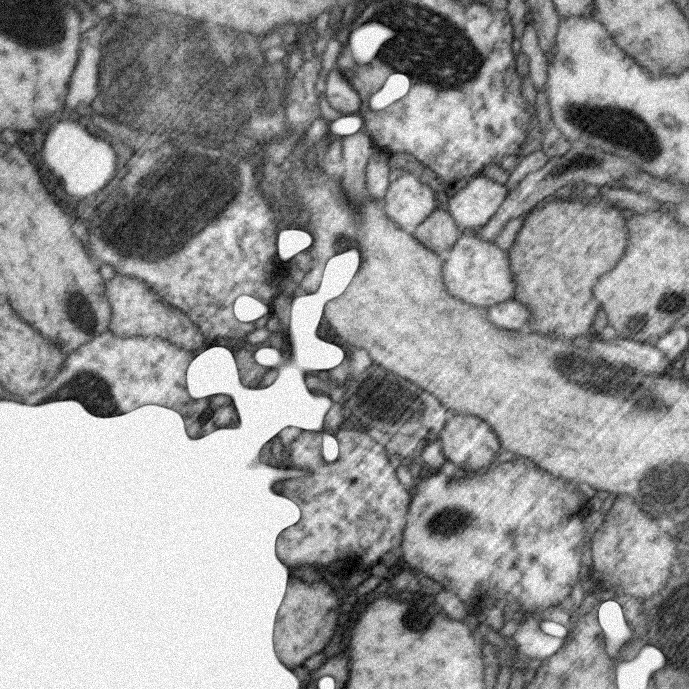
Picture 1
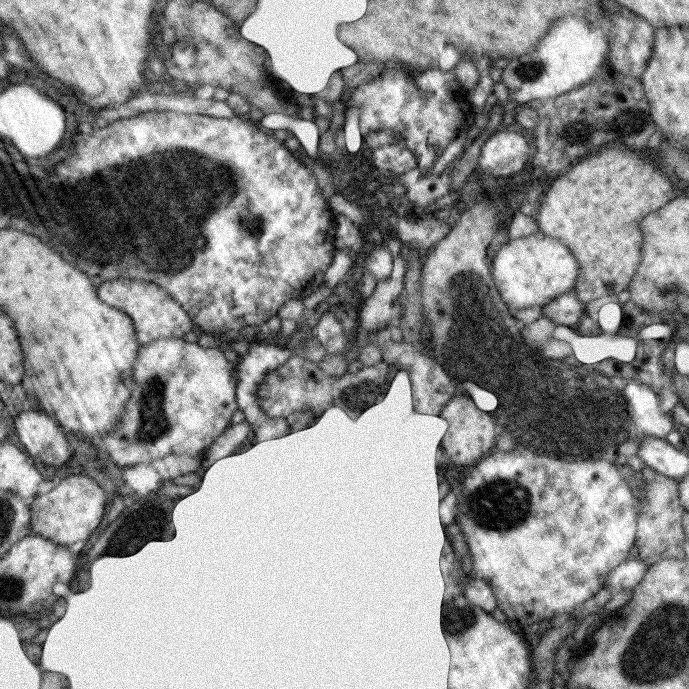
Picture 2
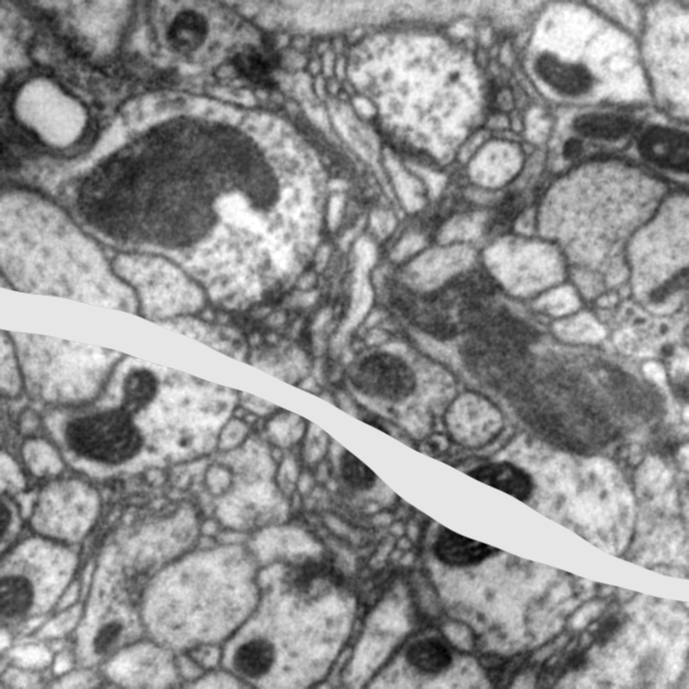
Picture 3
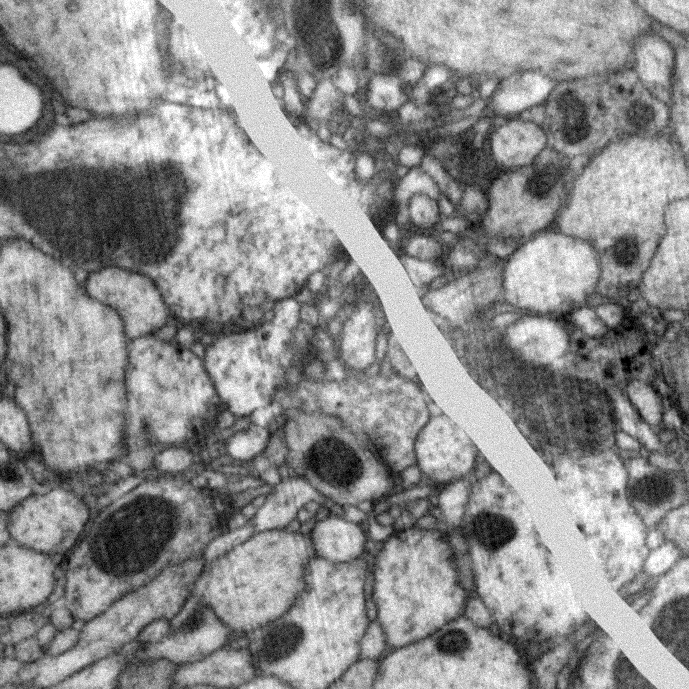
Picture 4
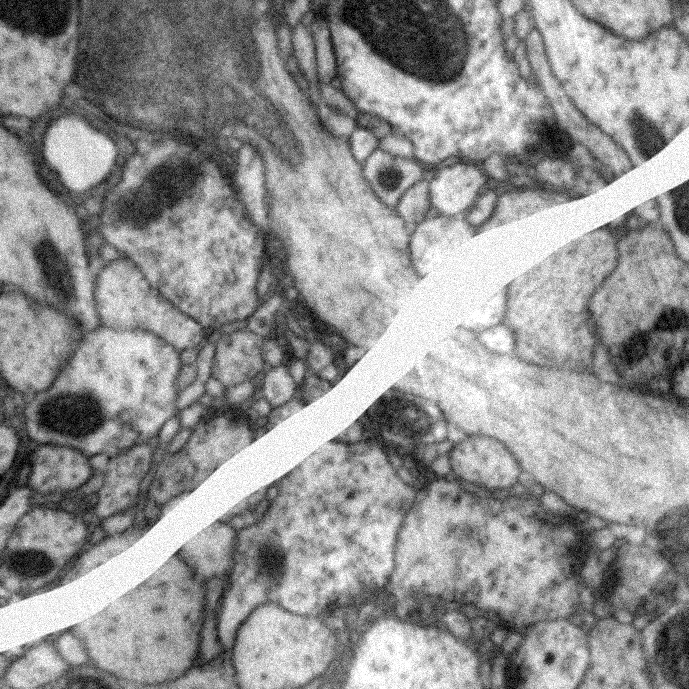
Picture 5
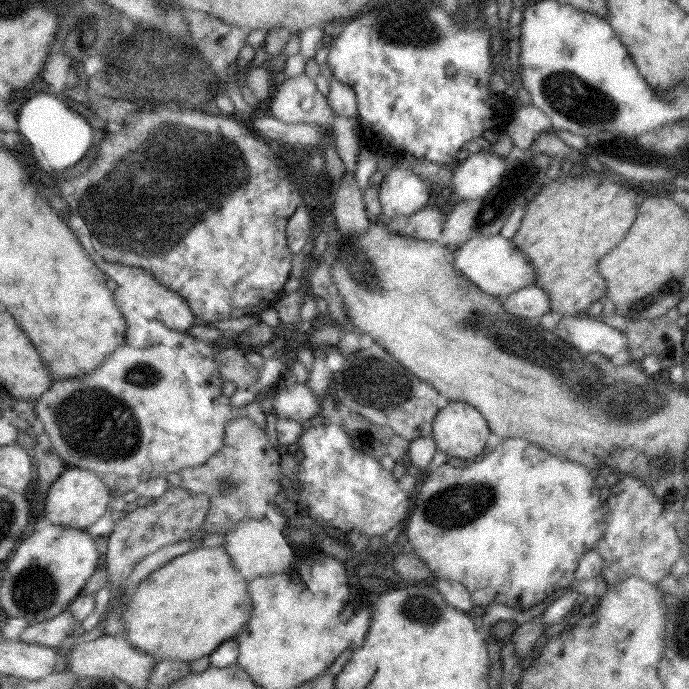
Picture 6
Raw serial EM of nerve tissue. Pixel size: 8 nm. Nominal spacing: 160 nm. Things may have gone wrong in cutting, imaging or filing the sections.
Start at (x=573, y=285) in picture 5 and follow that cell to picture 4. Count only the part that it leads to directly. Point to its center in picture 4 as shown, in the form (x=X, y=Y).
(x=618, y=202)

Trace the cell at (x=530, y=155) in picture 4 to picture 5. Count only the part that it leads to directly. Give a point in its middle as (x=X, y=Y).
(x=455, y=187)

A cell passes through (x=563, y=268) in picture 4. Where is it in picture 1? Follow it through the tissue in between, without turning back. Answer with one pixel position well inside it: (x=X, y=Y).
(x=476, y=272)

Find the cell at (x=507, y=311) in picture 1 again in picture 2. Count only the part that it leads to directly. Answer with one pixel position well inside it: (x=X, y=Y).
(x=567, y=311)

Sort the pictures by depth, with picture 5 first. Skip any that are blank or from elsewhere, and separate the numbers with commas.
5, 1, 6, 3, 2, 4

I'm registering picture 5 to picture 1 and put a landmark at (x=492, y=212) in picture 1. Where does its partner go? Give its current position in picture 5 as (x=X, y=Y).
(x=475, y=187)

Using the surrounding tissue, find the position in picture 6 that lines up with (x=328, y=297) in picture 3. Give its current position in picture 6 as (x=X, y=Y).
(x=314, y=300)

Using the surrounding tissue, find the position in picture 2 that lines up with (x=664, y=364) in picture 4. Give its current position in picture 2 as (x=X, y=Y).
(x=655, y=362)

